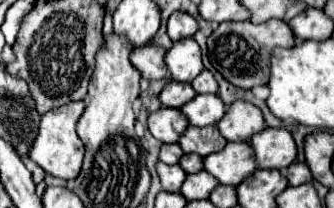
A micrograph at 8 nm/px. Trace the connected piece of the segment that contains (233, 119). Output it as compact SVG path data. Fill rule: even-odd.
M234 101L218 121L218 129L228 141L250 141L254 133L264 129L264 119L256 105Z

